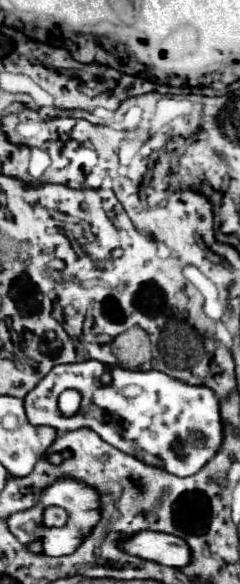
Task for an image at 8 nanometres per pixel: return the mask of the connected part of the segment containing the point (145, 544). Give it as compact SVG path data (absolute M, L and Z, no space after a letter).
M134 533L134 537L126 537L126 541L122 541L122 549L134 557L150 559L168 567L184 567L190 561L186 541L168 533Z

